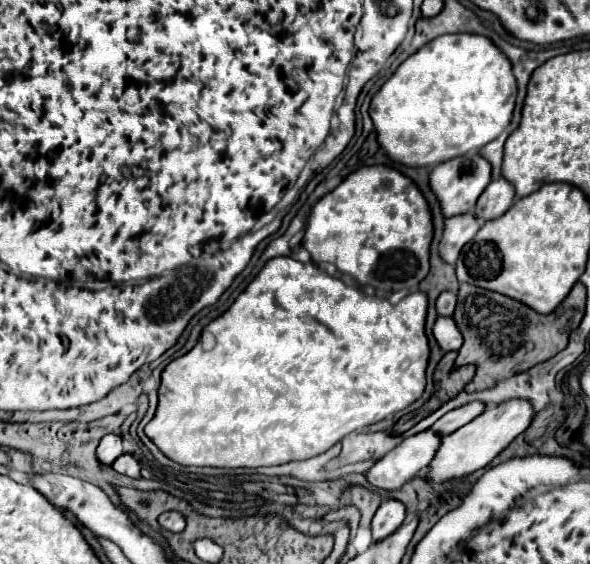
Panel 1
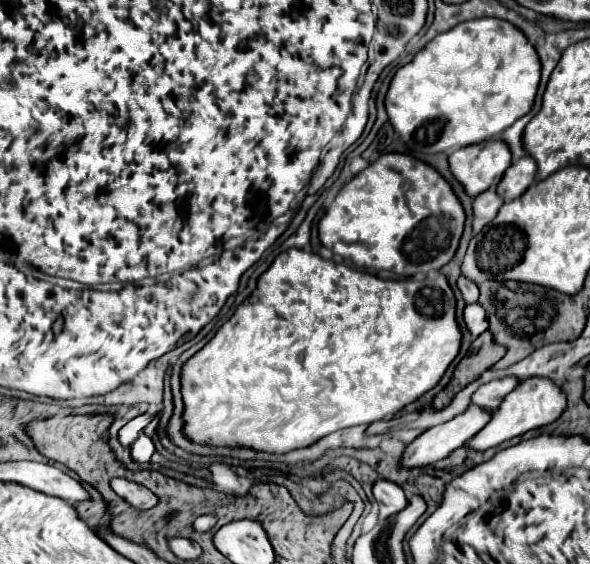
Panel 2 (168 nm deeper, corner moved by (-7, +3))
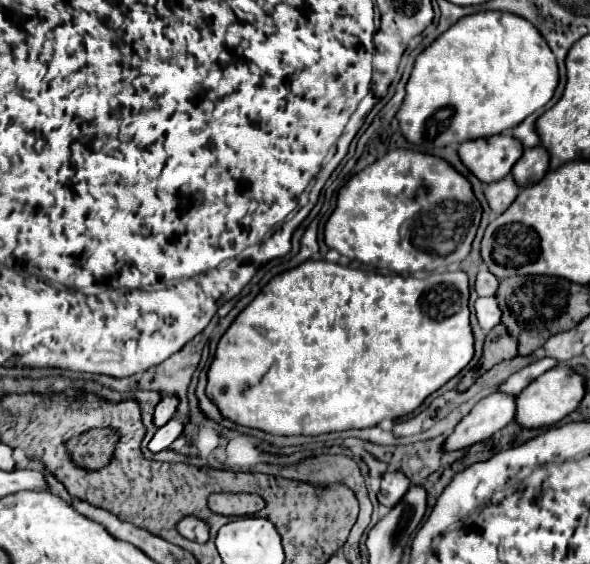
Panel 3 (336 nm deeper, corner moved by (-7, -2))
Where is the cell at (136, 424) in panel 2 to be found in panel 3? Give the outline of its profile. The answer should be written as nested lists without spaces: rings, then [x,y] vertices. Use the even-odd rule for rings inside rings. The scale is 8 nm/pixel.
[[[171,396],[161,398],[161,402],[159,402],[159,404],[157,404],[157,408],[155,408],[153,424],[155,424],[157,428],[165,426],[165,424],[171,420],[171,416],[173,416],[175,408],[177,408],[177,398],[171,398]]]

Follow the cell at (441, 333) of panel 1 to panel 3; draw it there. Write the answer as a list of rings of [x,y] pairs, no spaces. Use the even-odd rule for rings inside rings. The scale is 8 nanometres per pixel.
[[[477,298],[475,302],[475,312],[477,312],[477,322],[481,330],[489,332],[493,326],[499,324],[499,306],[495,306],[495,298]]]

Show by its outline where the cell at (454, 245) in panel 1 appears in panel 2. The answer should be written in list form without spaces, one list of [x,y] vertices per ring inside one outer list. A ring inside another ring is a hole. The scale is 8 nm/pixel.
[[[487,189],[487,193],[479,193],[479,197],[475,197],[475,201],[473,201],[473,211],[475,211],[473,231],[479,233],[487,225],[487,217],[489,217],[489,221],[495,219],[495,215],[499,213],[503,203],[505,203],[505,199],[499,197],[497,191]]]

